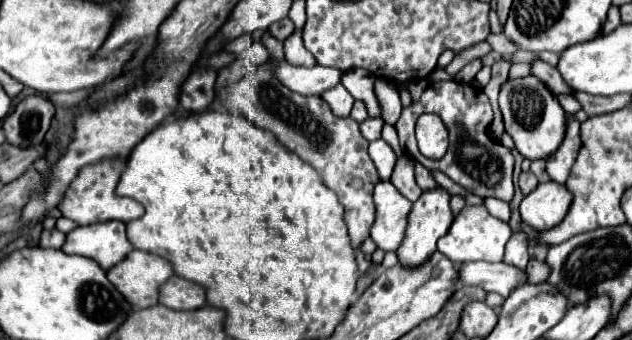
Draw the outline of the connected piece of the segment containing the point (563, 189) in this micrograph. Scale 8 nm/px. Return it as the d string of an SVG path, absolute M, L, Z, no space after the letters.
M553 180L539 184L531 194L527 194L521 202L521 218L535 230L551 230L559 224L573 202L573 192L567 186L557 184Z

